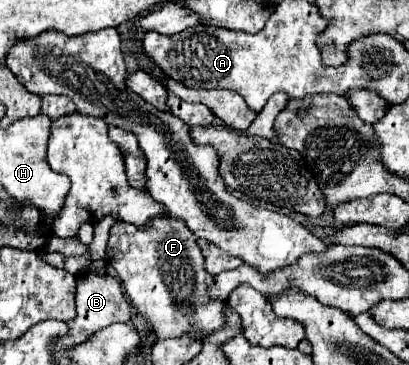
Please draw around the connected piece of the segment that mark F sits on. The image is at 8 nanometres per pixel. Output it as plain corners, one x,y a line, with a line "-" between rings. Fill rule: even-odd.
162,214
142,228
116,222
110,228
106,260
118,272
132,306
160,338
178,338
182,334
204,338
222,328
224,302
208,300
208,288
214,284
214,278
204,272
204,258
196,236
184,220

